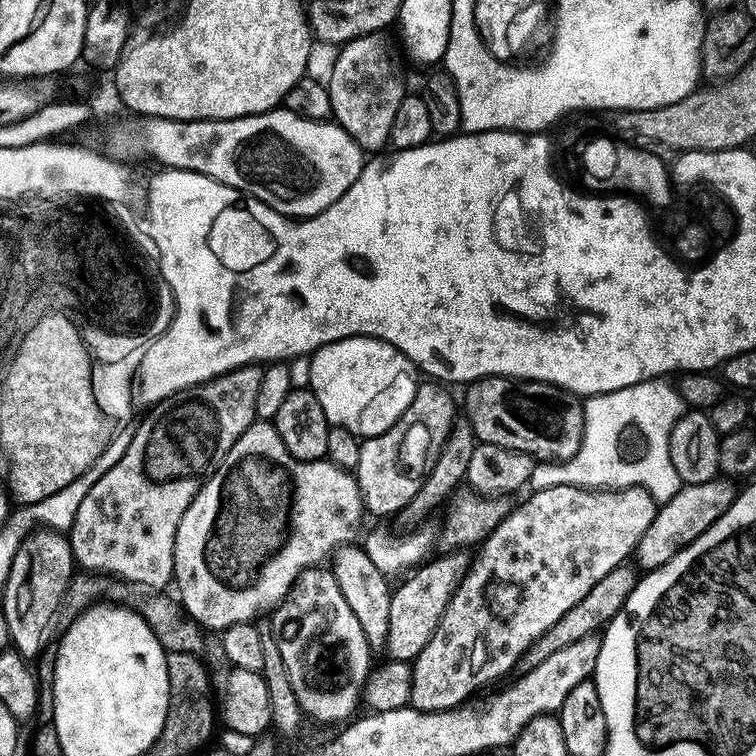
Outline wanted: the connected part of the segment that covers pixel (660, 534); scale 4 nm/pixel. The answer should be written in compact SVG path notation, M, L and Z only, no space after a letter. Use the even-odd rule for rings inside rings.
M715 478L701 484L684 484L676 491L674 498L663 501L656 509L654 522L650 522L646 534L642 534L634 549L634 560L636 558L637 562L641 564L641 569L651 570L662 566L675 552L681 552L687 544L698 539L735 502L738 495L738 488L735 488L731 483L733 481L728 478Z

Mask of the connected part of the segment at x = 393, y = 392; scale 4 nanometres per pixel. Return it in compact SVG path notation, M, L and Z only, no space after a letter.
M351 336L345 340L335 340L330 342L326 346L316 349L310 356L310 378L308 379L308 387L312 389L312 392L318 398L318 406L322 406L322 414L326 414L329 425L345 428L351 432L355 432L357 437L367 438L370 436L377 436L383 432L388 432L390 426L394 426L394 422L398 422L398 418L406 410L406 406L410 406L410 402L414 398L416 389L418 387L418 380L412 377L414 373L414 365L403 356L399 350L394 346L390 346L384 340L375 340L373 336Z

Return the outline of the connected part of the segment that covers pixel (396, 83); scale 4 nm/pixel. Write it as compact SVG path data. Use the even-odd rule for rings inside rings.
M379 30L349 40L337 51L340 53L332 64L332 73L326 79L335 123L346 130L350 139L368 154L376 154L383 144L389 143L388 135L394 123L394 113L406 94L404 72L400 69L402 60L398 52L396 57L388 41L388 34L387 31Z

